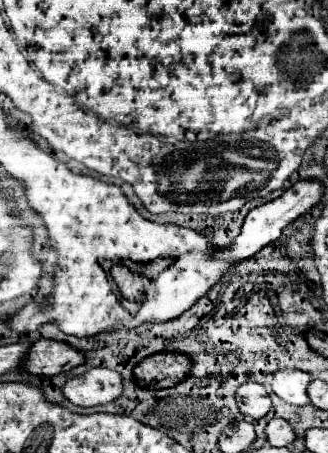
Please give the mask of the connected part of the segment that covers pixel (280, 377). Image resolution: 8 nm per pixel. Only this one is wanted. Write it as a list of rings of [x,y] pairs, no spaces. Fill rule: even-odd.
[[[280,369],[274,373],[272,379],[272,391],[282,397],[286,403],[292,405],[308,405],[308,385],[312,381],[312,375],[300,369]]]

